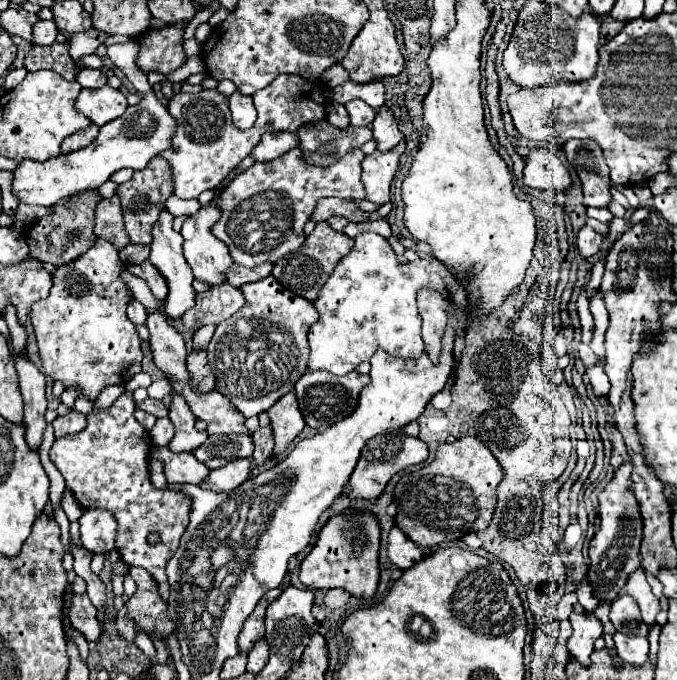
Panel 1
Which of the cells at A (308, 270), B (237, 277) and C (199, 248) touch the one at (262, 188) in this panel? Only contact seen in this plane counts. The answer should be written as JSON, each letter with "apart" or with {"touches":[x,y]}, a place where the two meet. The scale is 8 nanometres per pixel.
{"A":{"touches":[291,252]},"B":{"touches":[254,265]},"C":{"touches":[214,225]}}

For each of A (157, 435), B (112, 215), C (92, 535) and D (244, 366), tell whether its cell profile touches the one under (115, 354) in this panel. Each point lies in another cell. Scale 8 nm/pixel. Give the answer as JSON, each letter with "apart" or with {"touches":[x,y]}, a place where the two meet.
{"A":"apart","B":{"touches":[108,241]},"C":"apart","D":"apart"}

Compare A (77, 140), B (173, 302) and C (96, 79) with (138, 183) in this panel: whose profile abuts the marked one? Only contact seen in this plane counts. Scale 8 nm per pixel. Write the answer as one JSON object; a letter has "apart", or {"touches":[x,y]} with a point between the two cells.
{"A":"apart","B":{"touches":[153,225]},"C":"apart"}

